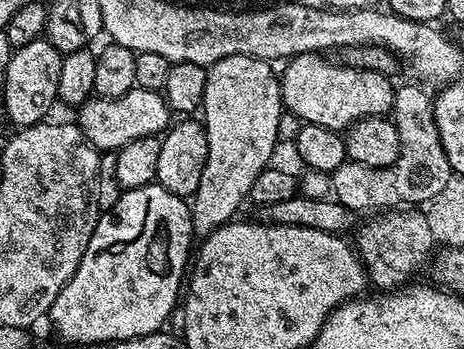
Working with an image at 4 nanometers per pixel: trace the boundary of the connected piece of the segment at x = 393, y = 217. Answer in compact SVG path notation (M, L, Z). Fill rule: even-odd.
M384 210L373 215L364 225L355 229L355 247L369 281L380 290L400 290L404 283L423 266L429 263L434 252L434 241L425 213L420 210ZM360 228L360 229L359 229ZM429 255L429 256L428 256Z

